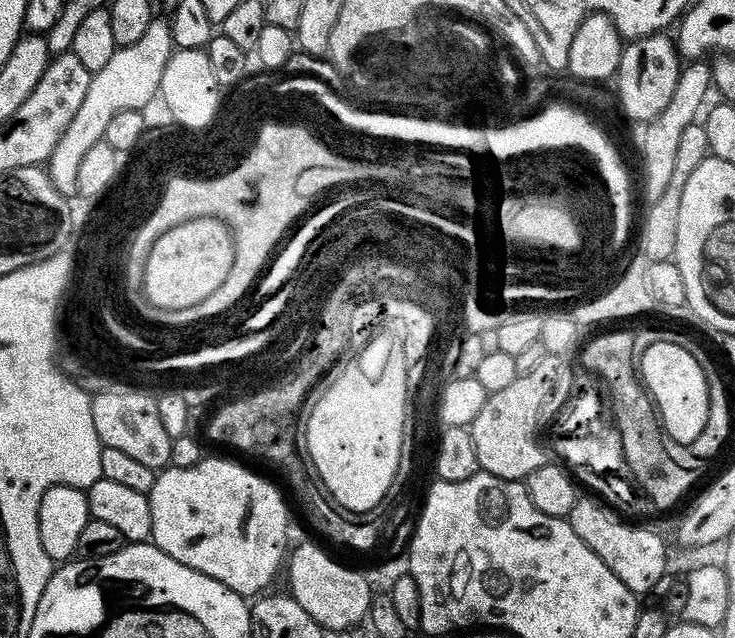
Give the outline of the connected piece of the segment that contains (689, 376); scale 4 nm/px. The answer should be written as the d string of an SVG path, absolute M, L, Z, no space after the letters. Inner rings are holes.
M658 338L639 353L638 375L656 405L665 437L673 445L692 445L694 438L702 434L702 426L706 426L708 413L706 374L702 366L694 362L694 354L674 342Z

